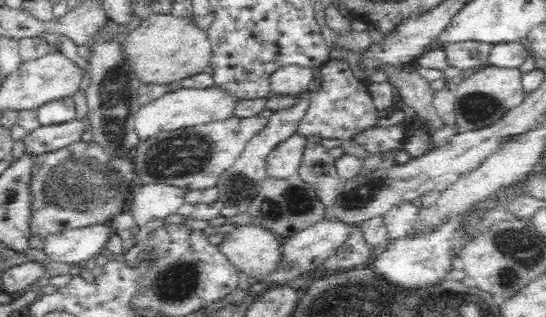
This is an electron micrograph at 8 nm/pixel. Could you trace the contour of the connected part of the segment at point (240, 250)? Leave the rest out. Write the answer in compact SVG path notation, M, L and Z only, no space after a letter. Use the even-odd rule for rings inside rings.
M257 223L236 226L218 245L232 265L255 279L270 273L280 258L281 239Z

